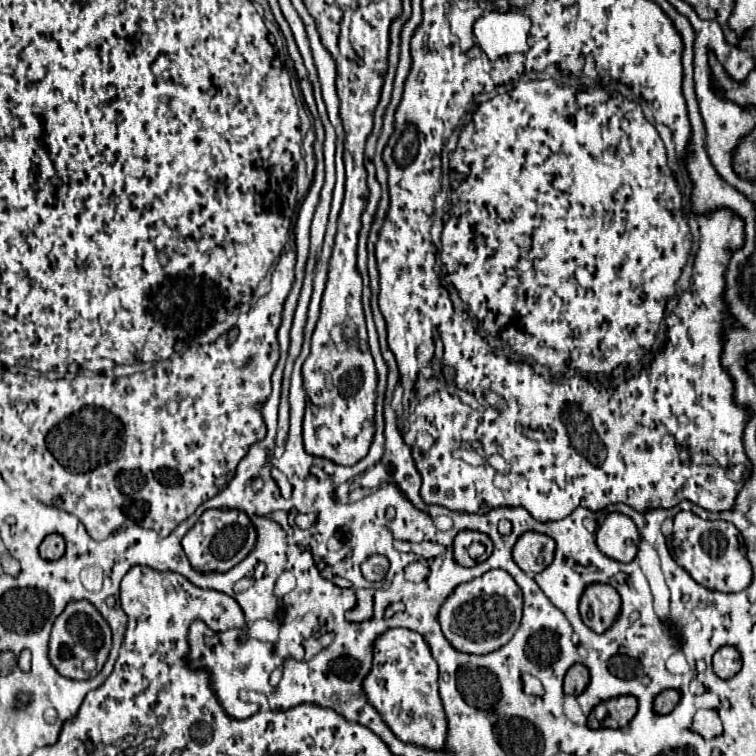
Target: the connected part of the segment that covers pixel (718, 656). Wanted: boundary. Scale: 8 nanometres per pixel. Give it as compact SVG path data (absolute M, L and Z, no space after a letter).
M726 645L726 647L720 647L716 653L714 653L714 673L722 679L730 679L734 677L738 671L742 669L742 659L740 659L740 653Z

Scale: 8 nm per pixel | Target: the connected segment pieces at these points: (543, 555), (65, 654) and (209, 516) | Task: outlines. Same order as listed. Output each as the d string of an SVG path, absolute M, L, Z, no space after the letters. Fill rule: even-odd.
M524 533L512 551L516 565L526 573L540 573L544 571L554 559L556 543L548 535L542 533Z
M74 601L62 611L62 615L56 619L56 623L52 627L50 661L62 677L92 679L98 673L98 669L104 667L104 663L108 659L108 653L110 653L110 645L112 645L110 627L102 619L102 615L94 609L94 605L90 605L88 601ZM90 659L94 661L92 671L88 671L84 667L84 663L90 661Z
M210 509L184 535L182 547L192 569L200 573L226 573L252 551L254 541L256 529L246 513L234 509Z

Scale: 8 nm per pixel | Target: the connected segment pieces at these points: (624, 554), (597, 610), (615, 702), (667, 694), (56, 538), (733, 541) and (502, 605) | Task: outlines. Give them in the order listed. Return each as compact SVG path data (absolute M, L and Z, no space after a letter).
M608 513L596 531L598 549L610 559L630 563L636 557L640 533L630 517L622 513Z
M590 585L580 599L582 621L596 633L608 631L622 609L620 595L612 585Z
M632 695L614 697L608 701L602 701L592 709L588 715L588 727L600 729L600 727L626 727L628 721L636 715L638 701Z
M666 689L666 691L662 691L662 693L654 699L654 711L660 713L660 715L670 713L670 711L678 705L680 697L682 697L682 695L680 695L680 691L676 691L676 689Z
M48 535L40 545L40 557L46 561L60 559L64 555L64 539L60 535Z
M680 511L674 517L670 547L676 563L686 569L694 581L708 589L738 593L752 581L752 565L746 557L746 547L740 547L740 531L728 521L704 521L694 513Z
M492 569L484 575L462 583L456 591L444 601L438 621L444 637L450 645L464 653L490 653L506 645L516 633L522 617L522 591L516 581L504 569Z

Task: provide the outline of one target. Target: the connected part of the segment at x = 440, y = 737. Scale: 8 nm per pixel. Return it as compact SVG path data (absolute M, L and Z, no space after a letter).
M388 629L372 645L372 667L362 681L362 691L368 703L380 713L390 731L404 743L418 745L430 751L446 747L448 721L438 693L438 665L422 635L412 629Z

